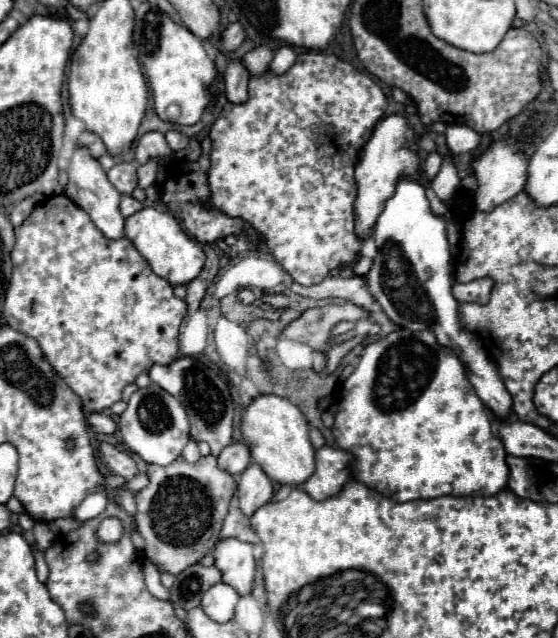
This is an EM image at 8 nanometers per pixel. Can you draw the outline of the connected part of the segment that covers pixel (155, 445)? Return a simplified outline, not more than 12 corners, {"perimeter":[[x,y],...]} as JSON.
{"perimeter":[[138,389],[120,437],[166,467],[188,443],[188,415],[164,389]]}

